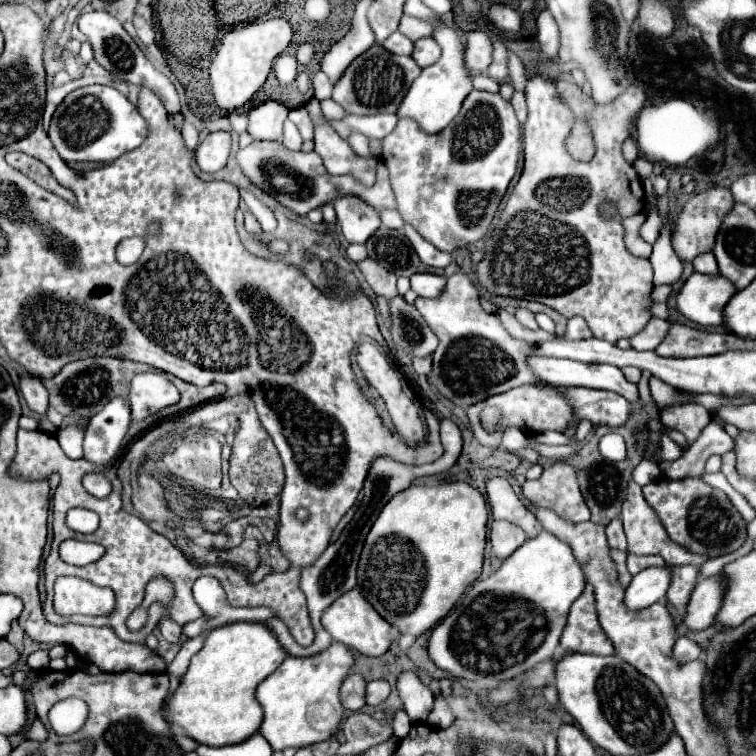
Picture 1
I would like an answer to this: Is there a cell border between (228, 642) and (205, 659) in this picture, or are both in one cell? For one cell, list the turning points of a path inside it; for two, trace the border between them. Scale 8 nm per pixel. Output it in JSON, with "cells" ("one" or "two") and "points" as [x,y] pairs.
{"cells":"one","points":[[218,656]]}

